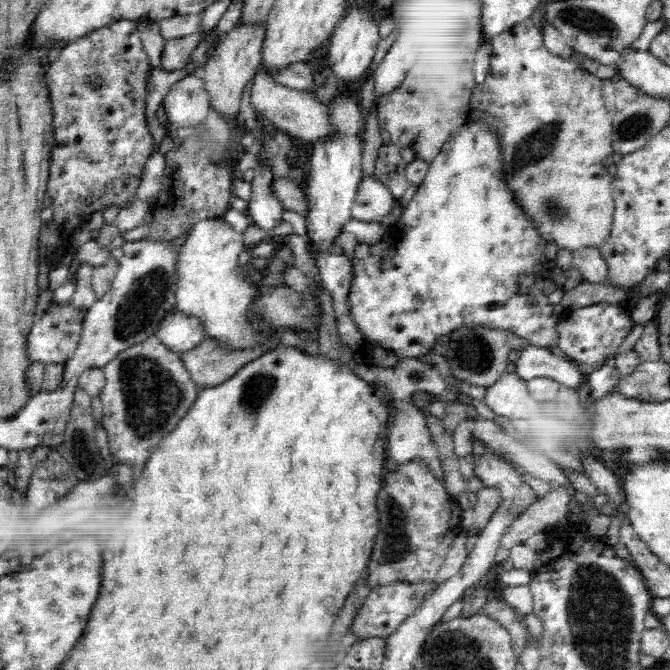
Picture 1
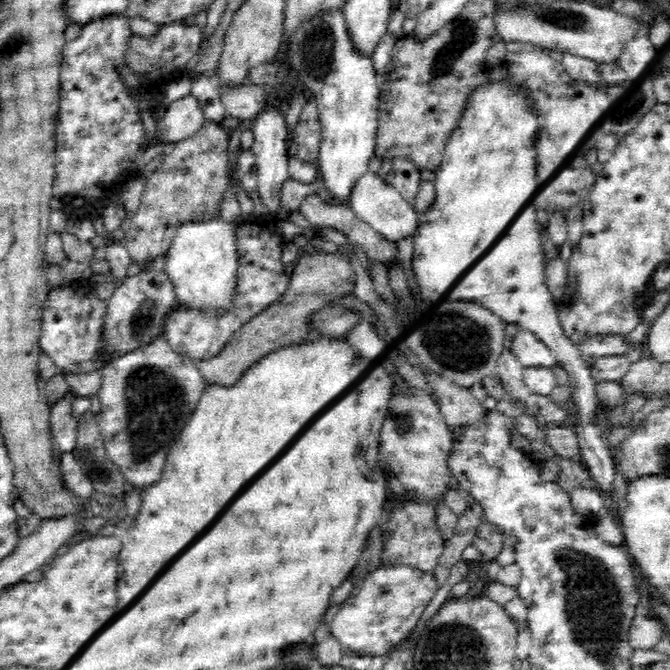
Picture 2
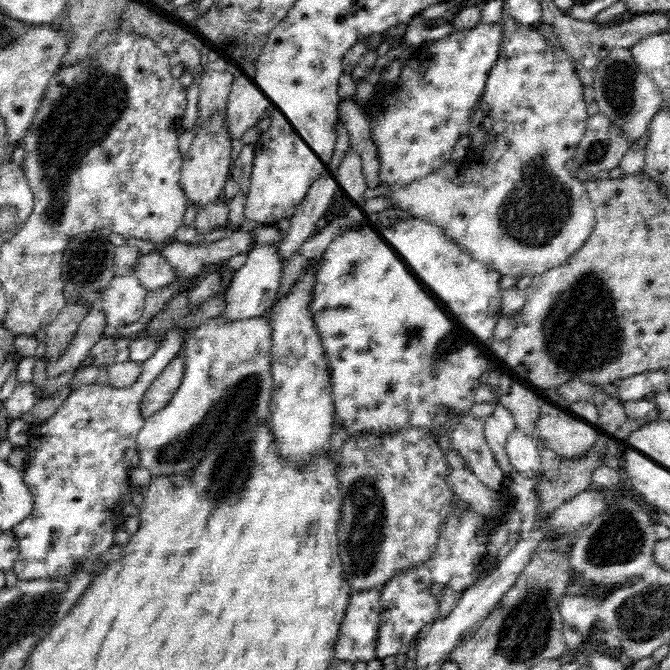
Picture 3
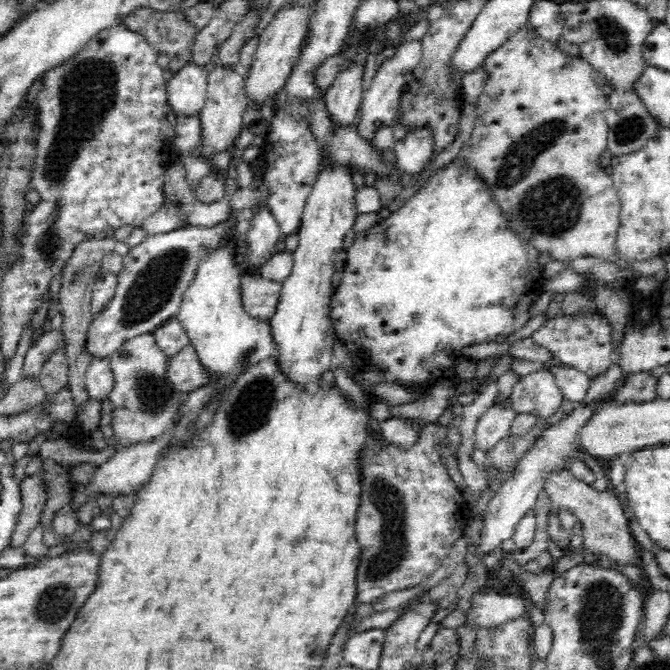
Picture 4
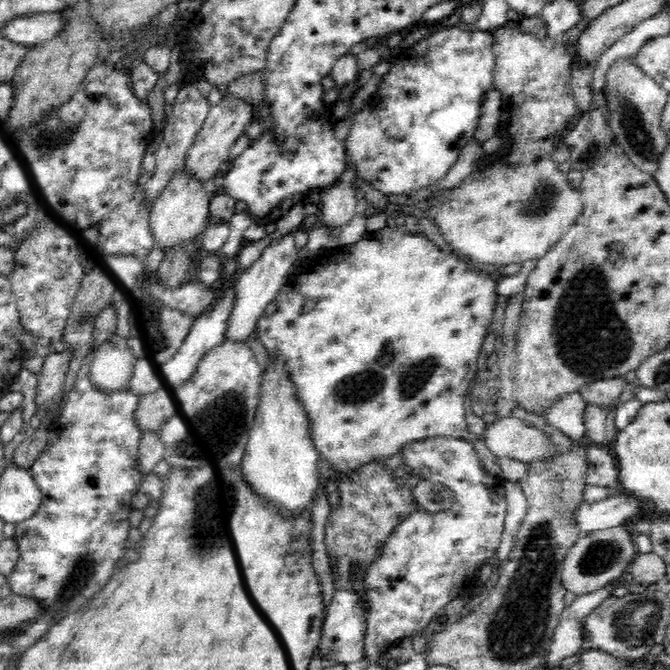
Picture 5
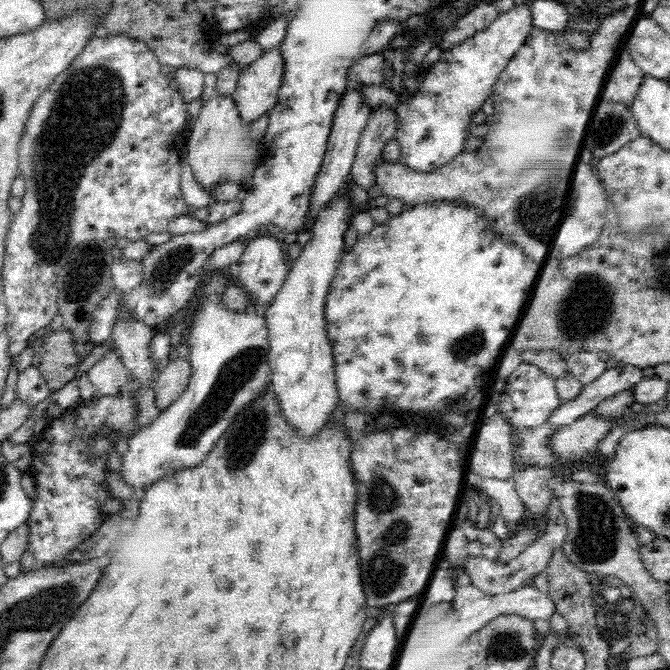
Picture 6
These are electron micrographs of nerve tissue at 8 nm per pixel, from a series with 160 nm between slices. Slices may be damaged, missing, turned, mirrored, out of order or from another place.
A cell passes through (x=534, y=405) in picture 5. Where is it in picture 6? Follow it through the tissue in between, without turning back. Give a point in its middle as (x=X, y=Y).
(x=617, y=300)

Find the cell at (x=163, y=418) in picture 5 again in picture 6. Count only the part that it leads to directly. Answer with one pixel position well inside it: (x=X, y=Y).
(x=173, y=381)

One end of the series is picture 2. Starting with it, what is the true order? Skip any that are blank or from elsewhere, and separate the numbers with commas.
2, 1, 4, 6, 3, 5

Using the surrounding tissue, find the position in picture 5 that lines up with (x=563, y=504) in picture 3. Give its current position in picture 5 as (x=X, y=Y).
(x=550, y=516)

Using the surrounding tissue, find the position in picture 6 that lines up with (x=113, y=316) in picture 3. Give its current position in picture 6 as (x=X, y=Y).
(x=112, y=322)

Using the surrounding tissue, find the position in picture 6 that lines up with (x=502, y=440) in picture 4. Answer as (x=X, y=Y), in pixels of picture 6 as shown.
(x=487, y=435)

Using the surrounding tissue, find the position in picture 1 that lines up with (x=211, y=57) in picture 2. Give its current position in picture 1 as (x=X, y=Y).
(x=209, y=55)

